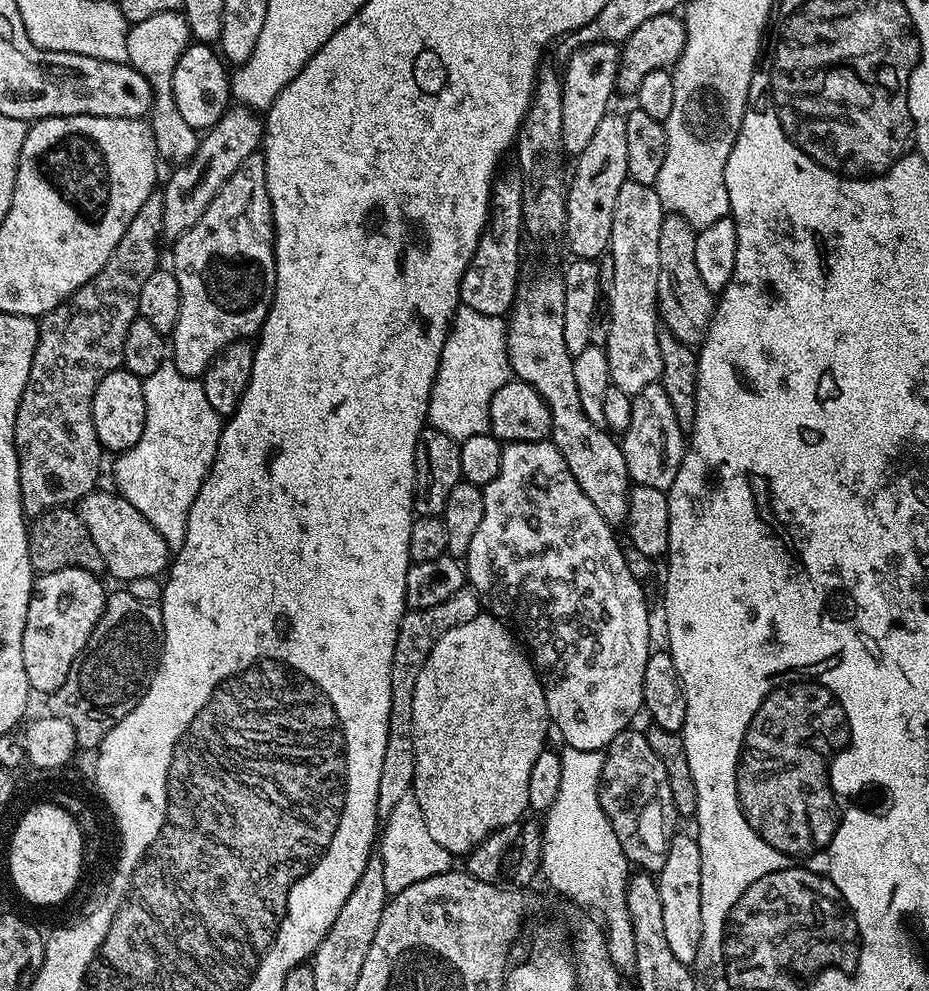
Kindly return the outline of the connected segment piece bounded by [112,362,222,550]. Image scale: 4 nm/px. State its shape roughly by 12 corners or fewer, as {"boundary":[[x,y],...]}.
{"boundary":[[171,362],[143,377],[142,438],[114,488],[186,542],[222,417]]}

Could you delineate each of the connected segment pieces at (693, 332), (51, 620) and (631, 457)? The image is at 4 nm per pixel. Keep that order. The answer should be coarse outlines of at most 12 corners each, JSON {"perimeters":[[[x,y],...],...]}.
{"perimeters":[[[665,215],[658,233],[661,325],[704,342],[714,293],[694,262],[697,229]],[[95,572],[37,575],[22,662],[33,693],[66,682],[104,613]],[[659,382],[632,397],[619,446],[633,485],[674,486],[686,432]]]}

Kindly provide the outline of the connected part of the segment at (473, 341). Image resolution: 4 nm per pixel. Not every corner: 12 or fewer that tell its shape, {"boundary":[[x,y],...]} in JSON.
{"boundary":[[456,309],[427,423],[489,434],[513,379],[505,317]]}

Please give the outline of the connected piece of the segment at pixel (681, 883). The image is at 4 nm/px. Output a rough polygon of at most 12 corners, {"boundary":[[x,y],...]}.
{"boundary":[[672,837],[656,885],[670,951],[692,966],[702,938],[702,858]]}

